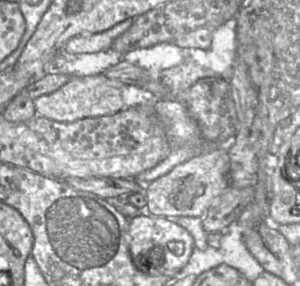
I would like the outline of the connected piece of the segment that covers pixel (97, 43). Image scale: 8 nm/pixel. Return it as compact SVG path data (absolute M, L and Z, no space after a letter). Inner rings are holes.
M127 18L105 31L75 36L65 43L63 51L70 54L82 54L109 49L114 40L130 28L133 21L134 18Z

